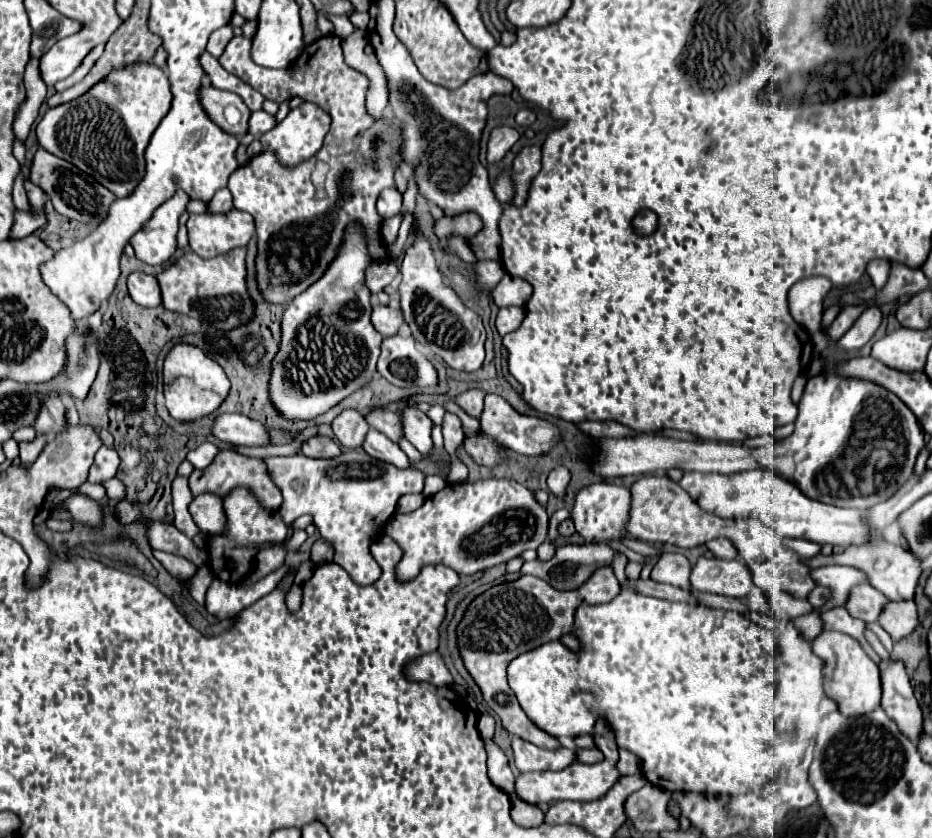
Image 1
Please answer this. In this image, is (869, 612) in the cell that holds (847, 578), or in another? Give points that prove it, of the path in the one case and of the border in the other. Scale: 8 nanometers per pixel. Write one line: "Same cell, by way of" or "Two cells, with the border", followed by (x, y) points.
Two cells, with the border (845, 607), (848, 598), (851, 596), (851, 591), (855, 587), (859, 587), (860, 584), (869, 583)

